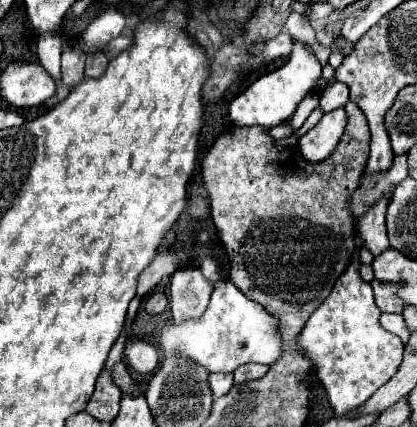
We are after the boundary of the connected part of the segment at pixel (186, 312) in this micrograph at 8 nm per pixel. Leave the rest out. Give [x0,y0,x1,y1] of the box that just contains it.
[169,269,211,321]

